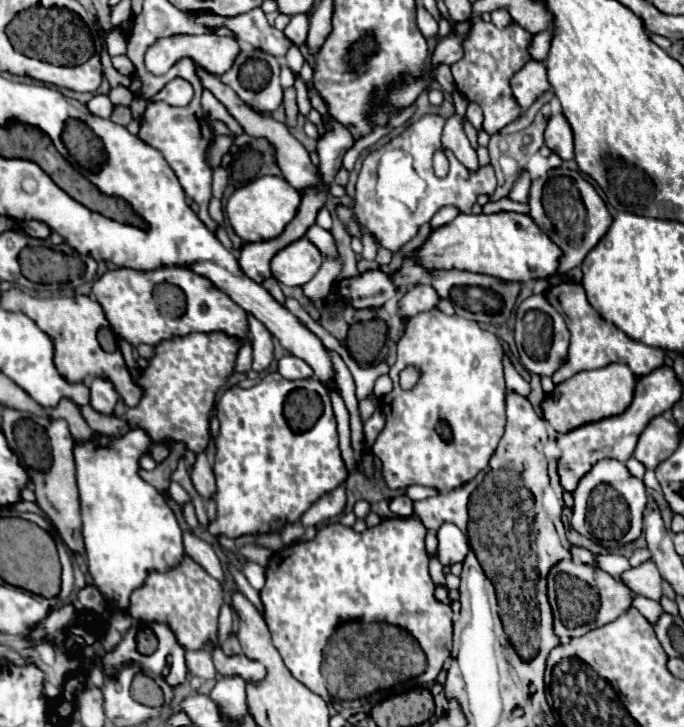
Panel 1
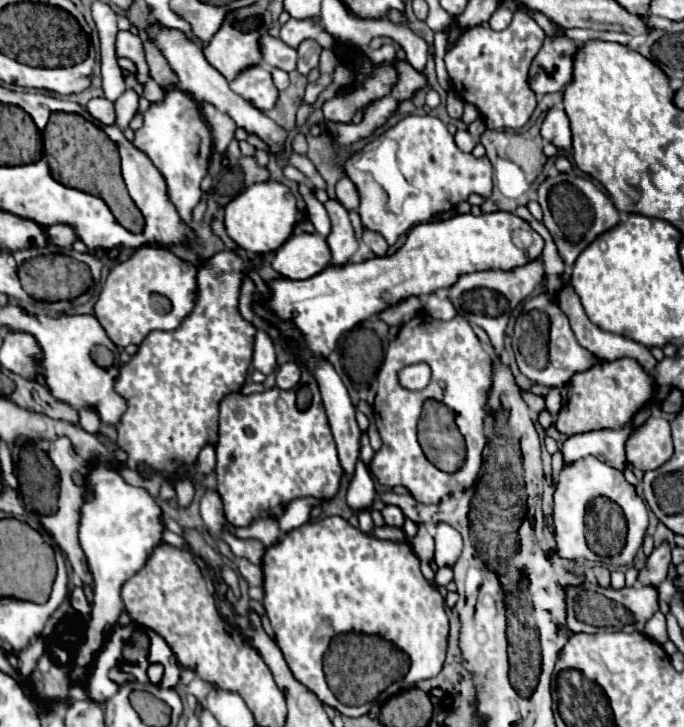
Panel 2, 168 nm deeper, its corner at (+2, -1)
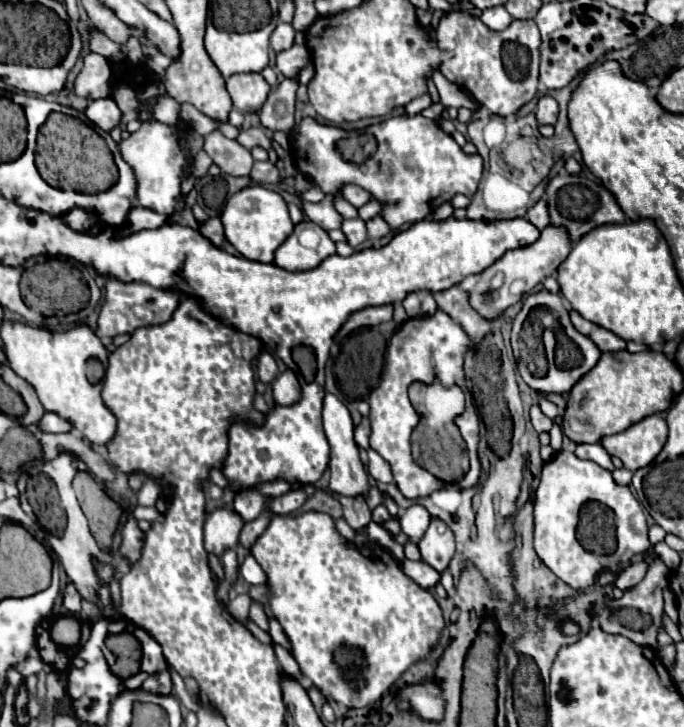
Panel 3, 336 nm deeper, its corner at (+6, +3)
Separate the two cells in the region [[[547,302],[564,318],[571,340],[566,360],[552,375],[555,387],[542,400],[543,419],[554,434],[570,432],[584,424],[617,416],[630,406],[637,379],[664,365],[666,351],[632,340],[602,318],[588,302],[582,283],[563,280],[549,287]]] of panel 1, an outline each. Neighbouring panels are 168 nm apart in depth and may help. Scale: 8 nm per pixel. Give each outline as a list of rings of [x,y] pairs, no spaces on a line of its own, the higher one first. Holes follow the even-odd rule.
[[[563,280],[556,286],[549,287],[545,297],[547,302],[564,318],[566,327],[571,334],[566,360],[551,376],[555,385],[564,382],[578,372],[603,368],[612,363],[626,364],[637,378],[651,374],[653,370],[664,365],[666,351],[632,340],[612,322],[602,318],[588,302],[582,283]]]
[[[612,363],[609,366],[603,366],[603,368],[597,368],[595,370],[584,370],[574,374],[571,378],[560,382],[555,385],[550,393],[546,393],[544,400],[542,400],[542,412],[544,413],[543,419],[547,421],[548,428],[552,430],[554,428],[554,434],[570,432],[575,428],[580,428],[584,424],[590,424],[590,422],[596,422],[597,420],[603,420],[609,416],[617,416],[630,406],[633,400],[633,394],[635,391],[637,376],[635,376],[630,368],[626,364]]]

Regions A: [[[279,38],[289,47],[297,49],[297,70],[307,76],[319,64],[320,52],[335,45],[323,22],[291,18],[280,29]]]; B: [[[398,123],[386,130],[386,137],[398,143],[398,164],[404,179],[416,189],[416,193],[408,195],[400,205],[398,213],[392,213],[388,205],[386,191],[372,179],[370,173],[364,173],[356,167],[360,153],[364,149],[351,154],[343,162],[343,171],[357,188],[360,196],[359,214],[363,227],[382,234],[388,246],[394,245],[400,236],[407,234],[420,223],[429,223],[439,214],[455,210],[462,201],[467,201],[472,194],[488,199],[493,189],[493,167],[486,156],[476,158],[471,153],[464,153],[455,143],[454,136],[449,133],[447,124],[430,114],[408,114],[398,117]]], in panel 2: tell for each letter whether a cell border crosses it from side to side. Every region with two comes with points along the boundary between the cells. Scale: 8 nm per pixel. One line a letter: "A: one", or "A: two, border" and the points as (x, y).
A: two, border (297, 48), (306, 38), (313, 38), (323, 48)
B: one

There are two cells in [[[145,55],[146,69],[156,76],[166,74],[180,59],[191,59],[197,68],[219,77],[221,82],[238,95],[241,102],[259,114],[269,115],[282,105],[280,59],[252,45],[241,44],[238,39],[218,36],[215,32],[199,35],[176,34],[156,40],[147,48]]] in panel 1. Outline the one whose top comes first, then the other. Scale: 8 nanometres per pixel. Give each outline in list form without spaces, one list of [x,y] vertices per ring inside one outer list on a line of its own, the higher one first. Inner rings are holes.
[[[215,32],[199,35],[176,34],[172,37],[160,38],[150,45],[145,54],[145,65],[148,72],[158,76],[166,74],[180,59],[191,59],[197,68],[202,68],[209,74],[220,77],[234,63],[241,49],[240,44],[238,39],[218,36]]]
[[[240,44],[240,52],[230,69],[220,75],[221,82],[238,95],[238,99],[259,114],[269,115],[282,105],[283,88],[281,86],[280,59],[263,52],[252,45]]]

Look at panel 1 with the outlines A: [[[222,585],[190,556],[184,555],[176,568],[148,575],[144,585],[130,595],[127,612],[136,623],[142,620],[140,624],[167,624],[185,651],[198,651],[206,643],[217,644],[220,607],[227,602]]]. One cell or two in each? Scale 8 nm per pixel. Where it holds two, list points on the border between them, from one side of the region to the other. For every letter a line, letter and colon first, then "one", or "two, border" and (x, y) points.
A: one

